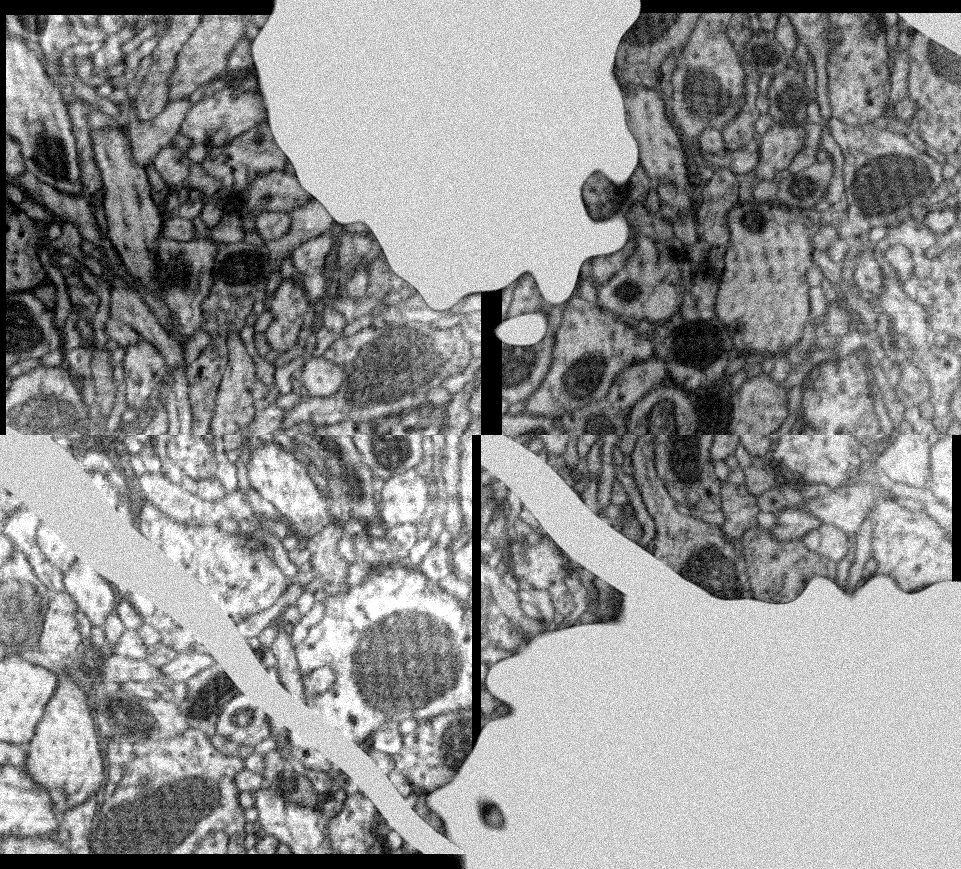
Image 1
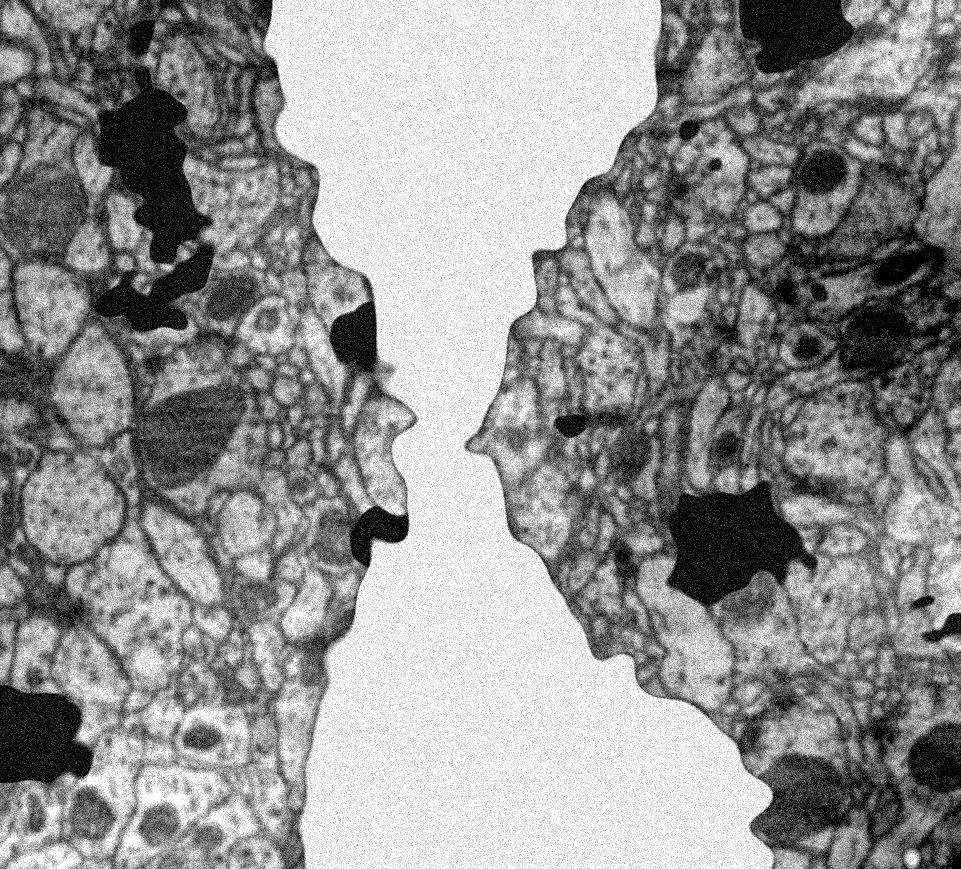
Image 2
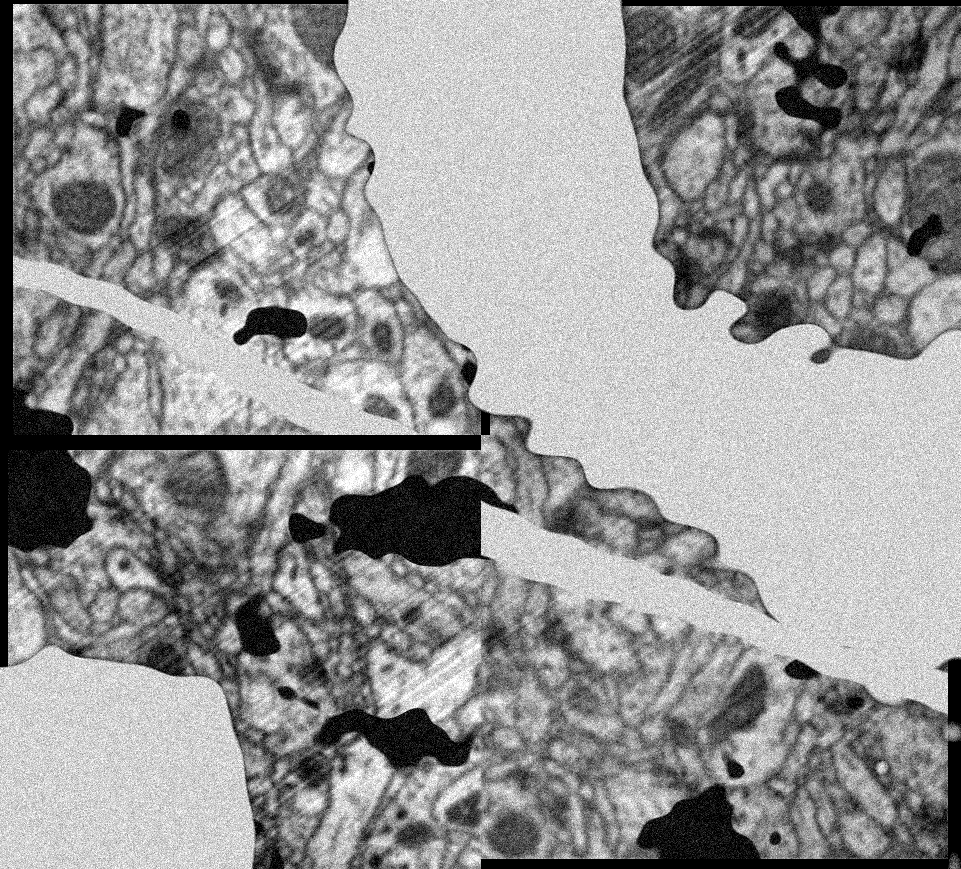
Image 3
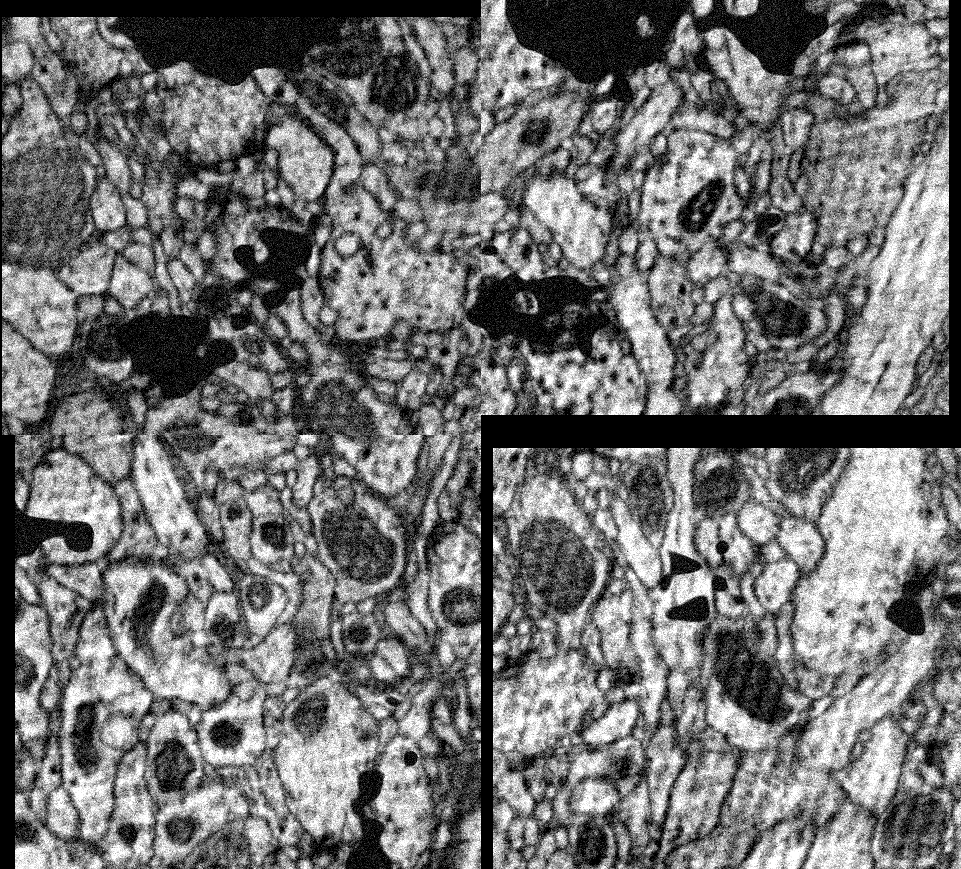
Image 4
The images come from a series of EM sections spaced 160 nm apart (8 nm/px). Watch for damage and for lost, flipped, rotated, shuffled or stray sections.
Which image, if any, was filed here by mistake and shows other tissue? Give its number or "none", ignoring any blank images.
none

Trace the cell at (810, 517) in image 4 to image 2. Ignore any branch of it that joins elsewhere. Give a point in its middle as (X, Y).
(837, 444)

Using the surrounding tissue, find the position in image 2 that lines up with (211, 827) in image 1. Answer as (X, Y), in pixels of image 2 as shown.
(252, 430)

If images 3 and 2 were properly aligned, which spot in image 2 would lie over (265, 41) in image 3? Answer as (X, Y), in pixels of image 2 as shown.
(256, 443)

